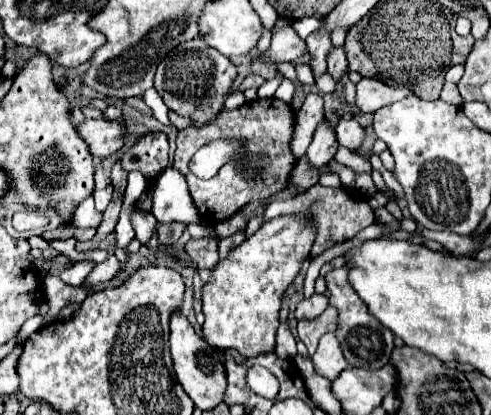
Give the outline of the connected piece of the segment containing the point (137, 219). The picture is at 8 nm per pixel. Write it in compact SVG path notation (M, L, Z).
M134 206L132 226L134 226L134 232L136 232L136 240L146 246L152 240L156 228L158 228L158 220L150 212L144 212L140 206Z

